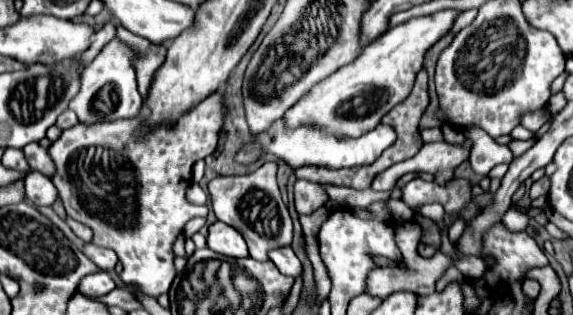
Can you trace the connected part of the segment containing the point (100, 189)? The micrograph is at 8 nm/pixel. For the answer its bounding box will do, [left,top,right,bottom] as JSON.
[47,94,225,298]

